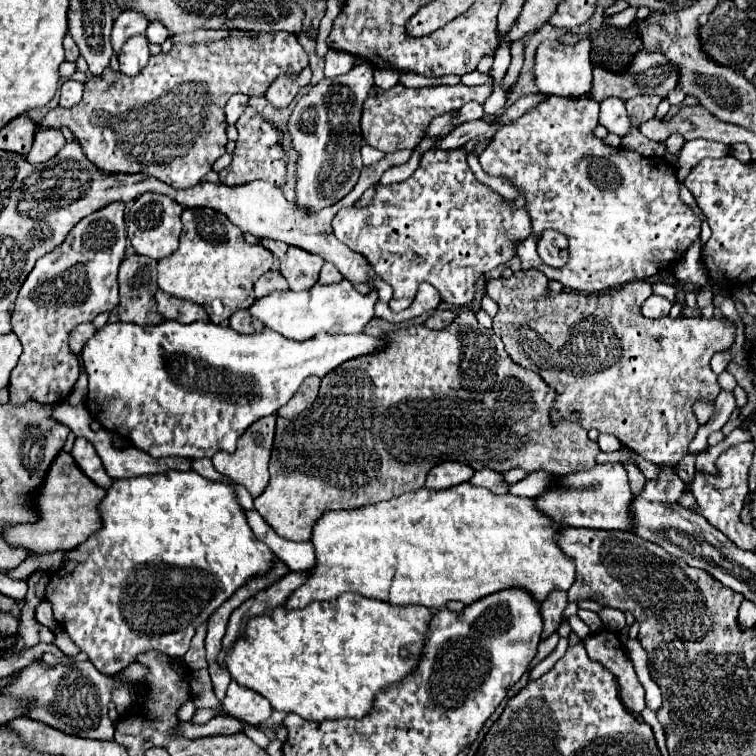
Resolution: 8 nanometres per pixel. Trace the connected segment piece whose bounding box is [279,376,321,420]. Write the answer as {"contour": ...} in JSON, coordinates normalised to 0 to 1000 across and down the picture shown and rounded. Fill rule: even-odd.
{"contour":[[[409,497],[398,513],[393,516],[393,521],[369,542],[369,550],[372,553],[380,553],[380,556],[388,556],[390,550],[396,550],[403,540],[409,540],[414,534],[414,529],[419,526],[419,519],[422,519],[422,508],[425,508],[425,500],[422,497]]]}

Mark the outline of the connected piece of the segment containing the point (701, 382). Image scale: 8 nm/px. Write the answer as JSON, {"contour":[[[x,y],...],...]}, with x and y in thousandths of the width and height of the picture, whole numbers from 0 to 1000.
{"contour":[[[687,357],[676,368],[647,370],[644,389],[660,405],[652,418],[652,439],[665,450],[681,481],[710,492],[737,516],[737,540],[742,548],[774,548],[774,556],[769,556],[774,569],[790,566],[795,574],[811,574],[821,587],[837,593],[864,614],[901,611],[909,603],[911,587],[927,563],[917,548],[919,532],[943,532],[954,519],[938,476],[970,455],[972,434],[967,423],[906,418],[858,423],[848,415],[848,402],[861,389],[861,376],[851,370],[811,381],[811,386],[790,386],[790,392],[769,392],[766,386],[747,384],[726,389],[724,368],[716,360]]]}

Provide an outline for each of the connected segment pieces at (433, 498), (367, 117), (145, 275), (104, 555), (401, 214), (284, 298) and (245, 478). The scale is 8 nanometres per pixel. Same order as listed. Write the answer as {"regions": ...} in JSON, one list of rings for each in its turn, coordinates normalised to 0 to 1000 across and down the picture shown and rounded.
{"regions":[[[[623,638],[581,651],[557,646],[554,651],[530,653],[472,675],[430,677],[414,696],[411,709],[419,743],[409,754],[403,772],[377,794],[377,804],[403,804],[417,794],[443,794],[456,783],[475,783],[478,788],[522,802],[560,799],[565,804],[583,804],[597,794],[623,799],[663,778],[679,775],[697,778],[718,796],[729,780],[753,780],[761,767],[761,746],[731,717],[731,706],[734,693],[705,672],[702,659],[679,653],[657,656]]],[[[525,111],[522,116],[509,122],[504,116],[493,116],[483,132],[483,143],[478,153],[480,183],[485,190],[491,190],[504,201],[549,196],[562,180],[562,172],[573,153],[594,146],[607,146],[620,132],[642,135],[647,124],[649,124],[647,111],[639,114],[604,111],[604,114],[565,114],[565,116],[538,116],[533,111]]],[[[187,336],[168,339],[157,352],[157,423],[176,429],[216,426],[205,402],[208,381],[208,344]]],[[[221,622],[216,627],[202,627],[202,630],[181,630],[181,632],[149,635],[149,640],[142,646],[139,659],[131,664],[131,680],[134,680],[134,698],[128,704],[123,704],[110,720],[104,720],[102,725],[86,730],[78,754],[73,754],[67,759],[67,765],[62,770],[62,778],[60,778],[60,794],[70,802],[73,820],[94,841],[94,847],[107,857],[107,862],[112,862],[118,868],[118,873],[123,876],[123,881],[131,889],[152,892],[152,889],[163,886],[165,881],[176,878],[179,870],[187,862],[194,862],[194,860],[208,860],[208,862],[216,862],[221,868],[239,870],[247,862],[250,849],[253,849],[261,828],[269,825],[329,765],[353,757],[356,746],[364,738],[364,733],[348,717],[343,717],[337,712],[337,706],[332,704],[332,698],[329,698],[329,693],[327,693],[327,688],[321,683],[321,675],[311,661],[308,646],[295,640],[295,638],[279,638],[279,635],[269,632],[269,630],[263,630],[261,624]]],[[[565,198],[544,235],[501,249],[485,275],[454,275],[440,288],[443,312],[467,333],[480,336],[496,360],[520,378],[520,394],[515,399],[520,413],[530,413],[546,399],[557,373],[573,376],[589,399],[602,405],[620,402],[628,389],[628,370],[636,362],[671,349],[681,339],[679,320],[697,315],[700,299],[694,275],[679,278],[668,272],[657,254],[631,241],[612,198]]],[[[462,370],[448,376],[417,376],[409,384],[388,386],[372,384],[358,386],[351,394],[340,394],[327,410],[332,418],[351,429],[351,434],[369,439],[382,450],[409,450],[425,439],[454,439],[454,442],[475,442],[483,429],[493,421],[493,402],[499,397],[496,386],[478,389],[467,381]]],[[[366,548],[351,550],[345,556],[340,556],[335,563],[329,563],[313,585],[313,595],[308,601],[303,598],[287,598],[282,603],[282,616],[287,624],[308,632],[311,638],[321,640],[329,653],[335,659],[340,659],[351,643],[356,640],[356,606],[358,606],[358,595],[361,595],[361,582],[364,582],[364,563],[366,563]]]]}

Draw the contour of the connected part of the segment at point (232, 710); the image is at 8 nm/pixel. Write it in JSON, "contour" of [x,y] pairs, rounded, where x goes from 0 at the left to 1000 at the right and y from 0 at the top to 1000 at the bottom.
{"contour":[[[303,905],[300,921],[295,926],[295,937],[308,950],[332,955],[337,960],[343,955],[353,952],[358,947],[358,942],[361,942],[356,926],[351,926],[340,915],[329,915],[329,910],[316,910],[316,905]]]}

